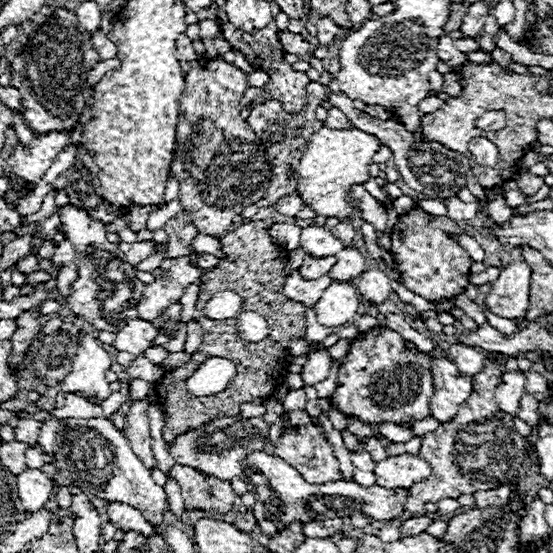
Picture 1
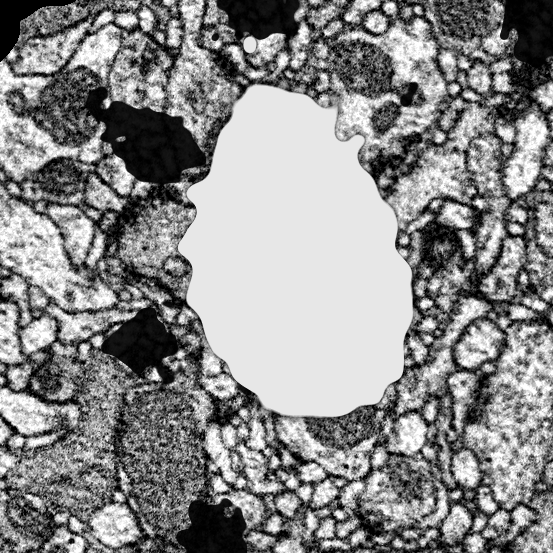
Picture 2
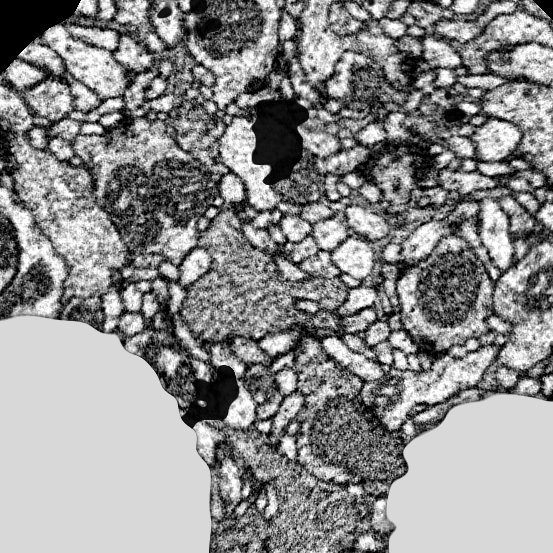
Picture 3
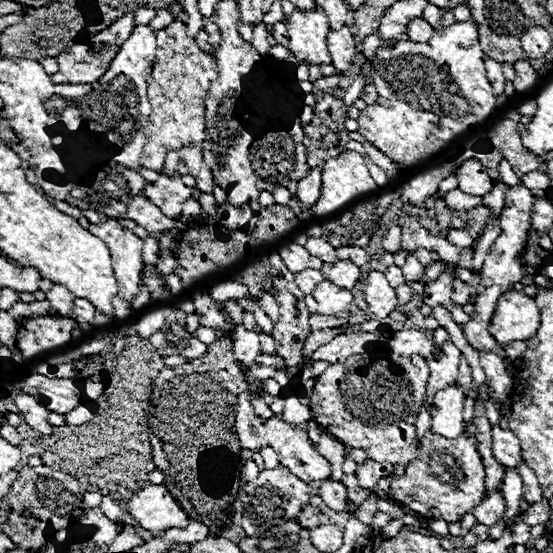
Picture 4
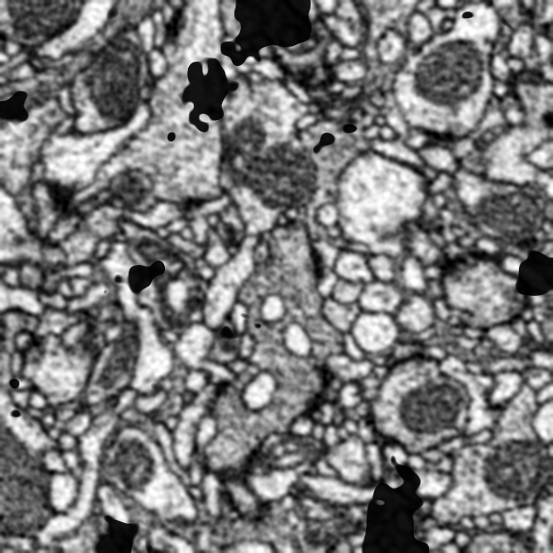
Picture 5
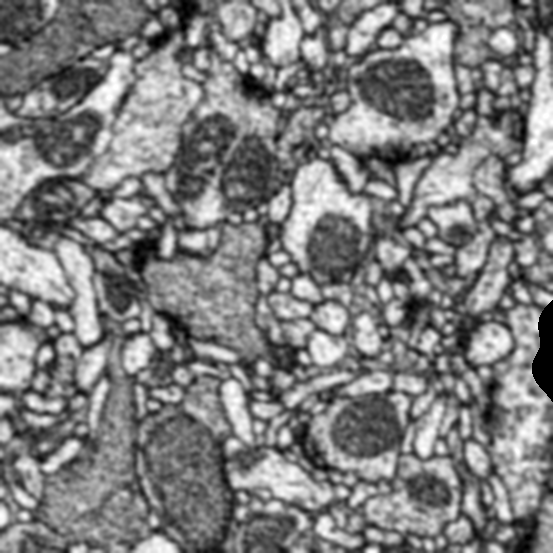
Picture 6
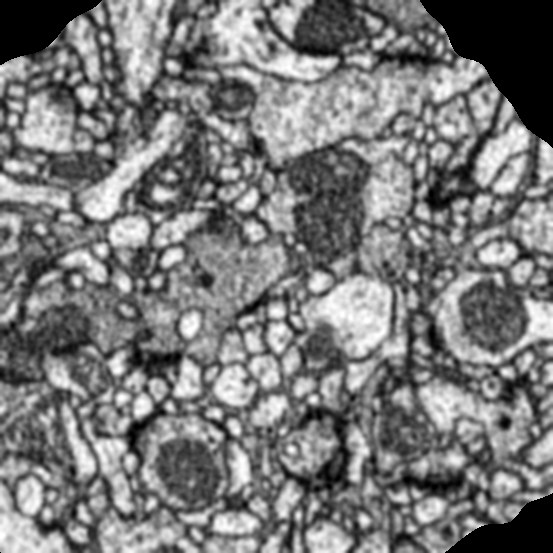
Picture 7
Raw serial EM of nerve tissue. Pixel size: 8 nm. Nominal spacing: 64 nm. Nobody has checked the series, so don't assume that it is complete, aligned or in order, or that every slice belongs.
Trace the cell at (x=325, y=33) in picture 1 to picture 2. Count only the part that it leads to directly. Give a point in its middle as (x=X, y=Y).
(x=364, y=4)

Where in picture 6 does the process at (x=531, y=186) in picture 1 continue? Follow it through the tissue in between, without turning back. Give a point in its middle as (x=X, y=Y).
(x=526, y=252)

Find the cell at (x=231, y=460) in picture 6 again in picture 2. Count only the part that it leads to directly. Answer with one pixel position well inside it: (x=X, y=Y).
(x=260, y=481)

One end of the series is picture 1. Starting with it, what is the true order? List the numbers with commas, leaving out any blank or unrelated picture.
1, 5, 7, 3, 6, 4, 2

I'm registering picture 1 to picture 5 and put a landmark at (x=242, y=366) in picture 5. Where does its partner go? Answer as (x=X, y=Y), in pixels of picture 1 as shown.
(x=189, y=358)

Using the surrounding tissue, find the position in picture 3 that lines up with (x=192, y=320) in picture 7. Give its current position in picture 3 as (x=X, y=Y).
(x=302, y=307)

